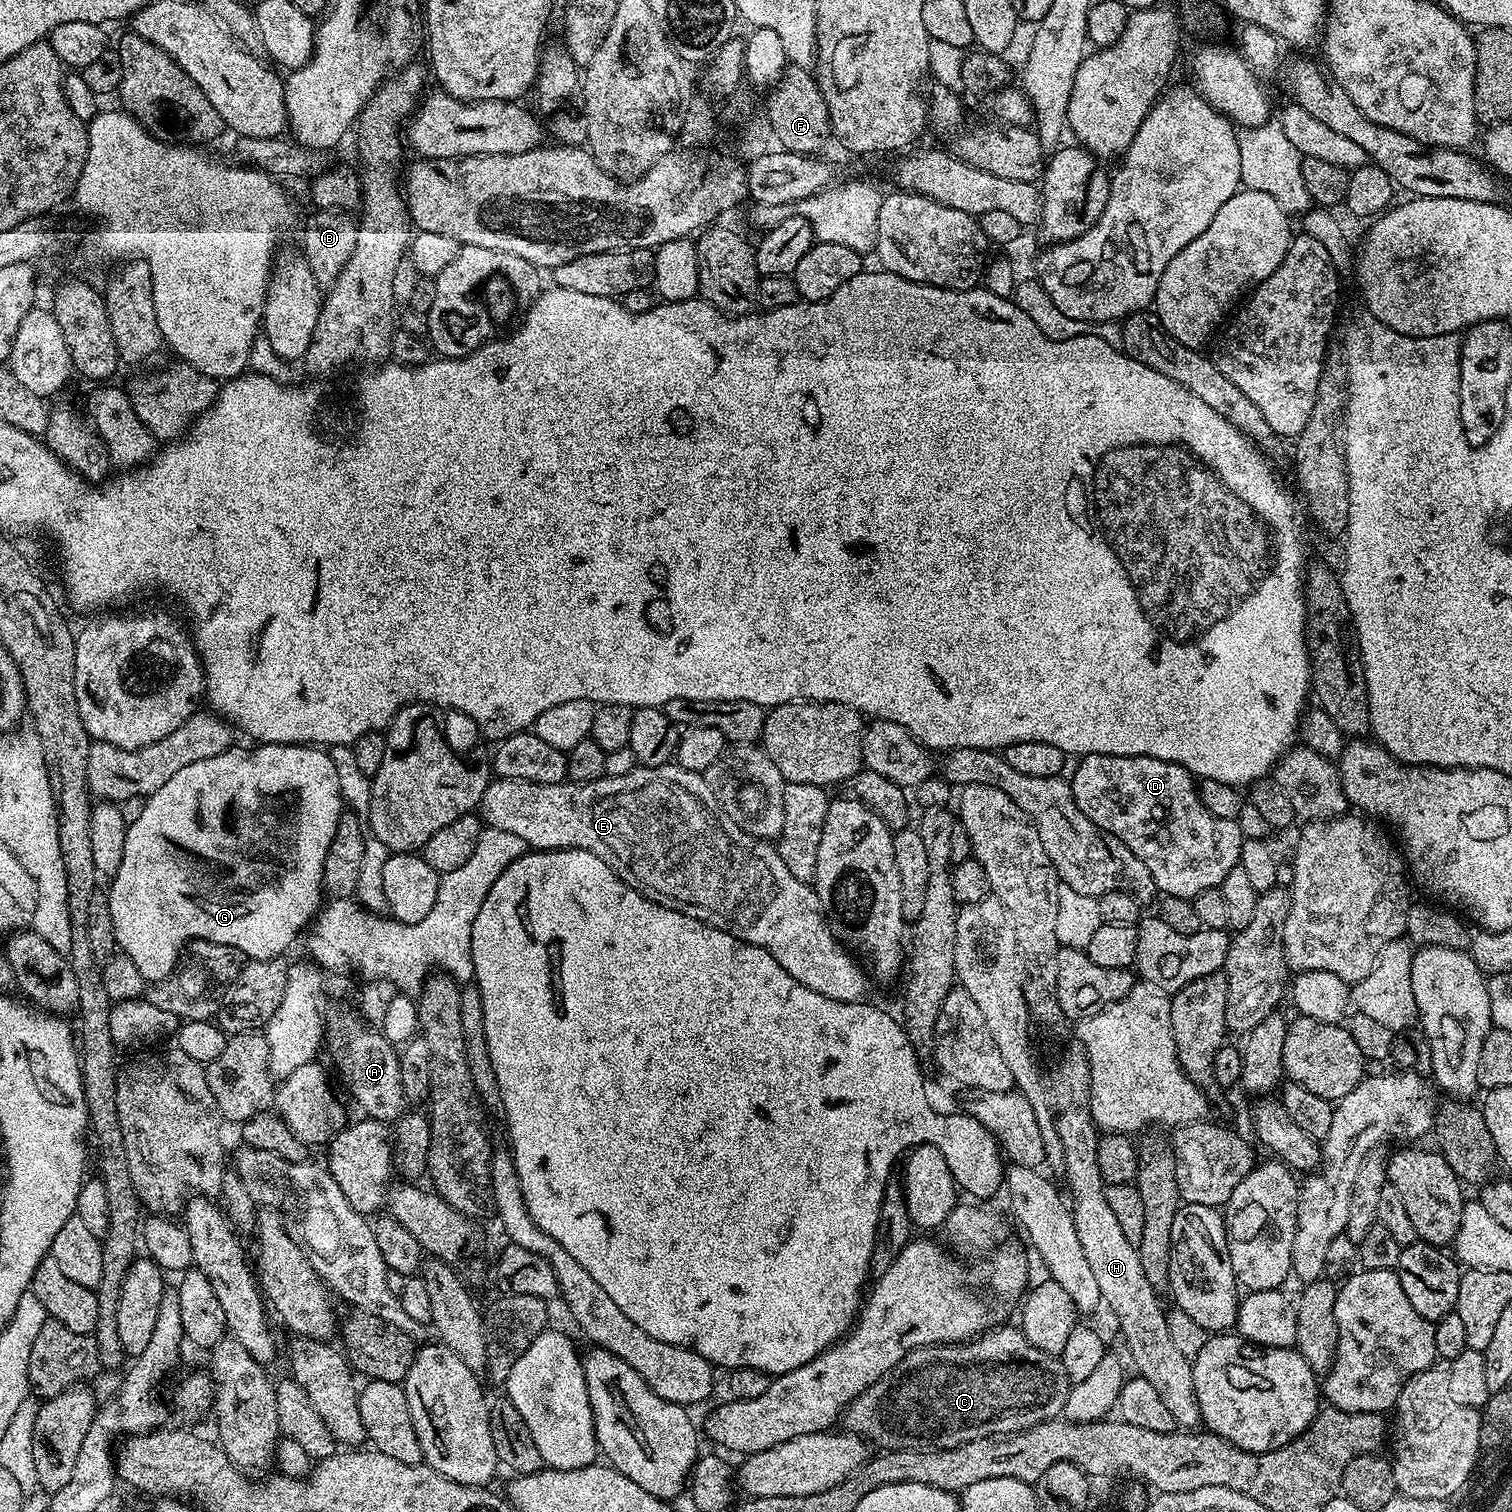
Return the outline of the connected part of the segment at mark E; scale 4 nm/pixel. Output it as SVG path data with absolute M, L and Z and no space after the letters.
M675 762L663 764L660 768L637 766L621 776L605 776L603 780L598 782L586 782L585 784L571 782L535 784L525 780L496 778L489 783L487 790L482 794L478 805L478 815L487 827L514 834L532 850L554 852L558 848L581 848L590 854L598 854L598 858L602 858L602 862L606 862L606 866L610 866L610 870L614 870L614 874L618 878L625 880L631 888L638 890L646 898L650 898L650 902L658 902L658 906L666 906L670 910L686 914L698 922L714 926L739 940L752 938L753 943L756 928L762 926L764 920L768 920L770 926L774 922L774 926L804 926L804 930L808 930L808 932L824 932L822 922L825 917L820 909L820 900L816 897L813 885L798 882L798 878L794 878L794 874L790 874L790 870L786 870L786 862L782 862L779 851L775 847L771 848L773 845L769 841L758 840L755 836L743 832L726 814L726 810L722 810L718 798L714 798L714 790L710 790L707 780L701 773L681 768Z

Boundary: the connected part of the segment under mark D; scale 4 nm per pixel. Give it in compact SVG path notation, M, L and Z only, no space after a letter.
M1090 754L1081 759L1078 770L1074 770L1074 774L1070 777L1070 783L1072 785L1072 793L1074 794L1074 802L1078 806L1078 810L1082 810L1082 814L1086 814L1086 818L1090 818L1090 822L1094 822L1094 826L1098 826L1107 832L1113 832L1136 855L1142 862L1142 866L1146 866L1146 870L1150 870L1150 878L1154 878L1157 889L1164 896L1177 896L1178 898L1192 901L1198 894L1202 894L1202 890L1219 888L1222 881L1226 878L1226 874L1230 874L1230 870L1234 870L1239 865L1240 851L1245 842L1240 825L1237 824L1236 820L1227 820L1226 818L1216 817L1212 814L1203 802L1200 801L1198 784L1192 773L1174 762L1162 762L1162 758L1150 758L1149 756Z

